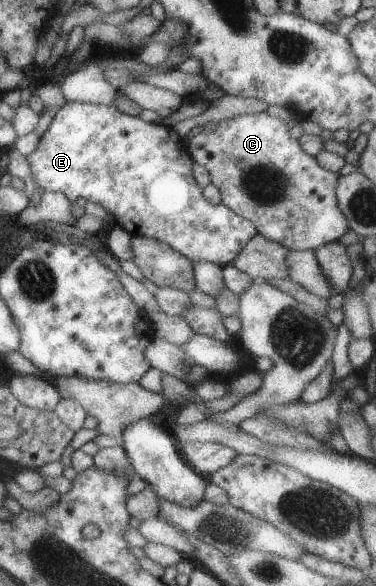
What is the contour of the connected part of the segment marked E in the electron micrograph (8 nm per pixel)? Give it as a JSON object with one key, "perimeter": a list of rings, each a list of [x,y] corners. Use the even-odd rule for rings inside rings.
{"perimeter":[[[68,101],[61,110],[58,110],[58,113],[54,116],[49,128],[40,138],[37,148],[27,158],[31,164],[36,185],[41,191],[49,190],[63,192],[71,202],[75,202],[75,199],[79,197],[85,198],[85,200],[90,201],[91,203],[97,203],[110,212],[115,218],[116,223],[131,236],[146,235],[147,237],[159,240],[164,244],[169,244],[174,250],[181,252],[181,254],[187,256],[187,258],[194,262],[207,260],[208,262],[213,262],[214,264],[223,266],[224,268],[228,265],[234,264],[237,261],[239,254],[243,251],[243,248],[245,248],[245,246],[247,246],[247,244],[249,244],[258,233],[255,231],[255,224],[251,220],[243,218],[242,215],[231,210],[229,206],[226,206],[224,203],[213,205],[211,202],[207,201],[207,198],[204,195],[204,188],[199,186],[199,182],[197,182],[197,179],[195,179],[194,176],[193,164],[195,164],[195,161],[188,150],[188,146],[173,128],[165,126],[163,123],[153,124],[151,122],[145,122],[143,118],[127,116],[127,114],[123,114],[123,112],[121,112],[119,108],[115,108],[115,106],[85,103],[81,101]]]}

